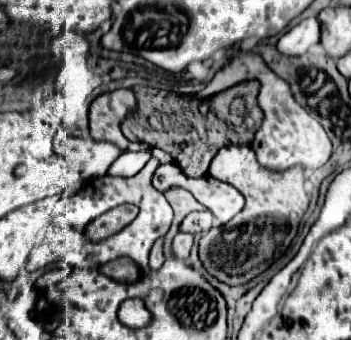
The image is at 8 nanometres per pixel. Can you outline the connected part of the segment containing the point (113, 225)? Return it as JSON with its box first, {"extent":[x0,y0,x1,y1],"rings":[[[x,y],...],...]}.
{"extent":[87,205,139,241],"rings":[[[121,205],[115,207],[111,211],[107,211],[105,215],[97,217],[89,227],[87,227],[87,237],[91,241],[101,241],[117,231],[121,231],[125,225],[129,225],[135,217],[137,217],[139,209],[135,205]]]}

